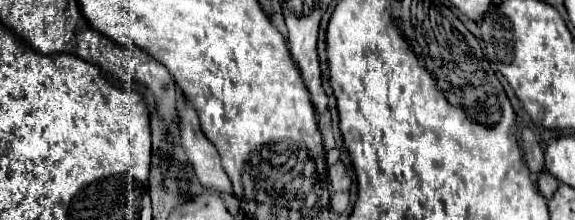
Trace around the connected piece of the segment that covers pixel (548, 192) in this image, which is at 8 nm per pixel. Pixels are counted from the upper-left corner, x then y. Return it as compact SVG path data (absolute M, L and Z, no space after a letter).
M541 170L539 178L537 178L537 186L539 186L541 196L543 196L545 200L551 200L553 194L555 194L555 190L557 190L557 186L559 186L559 182L557 182L547 170Z

